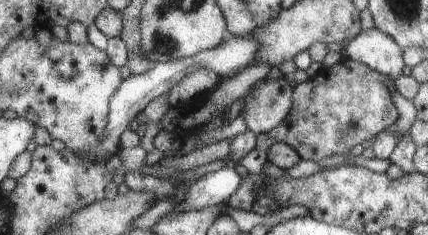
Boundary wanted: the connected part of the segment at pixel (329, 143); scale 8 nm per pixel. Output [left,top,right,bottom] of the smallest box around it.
[228,58,396,211]

